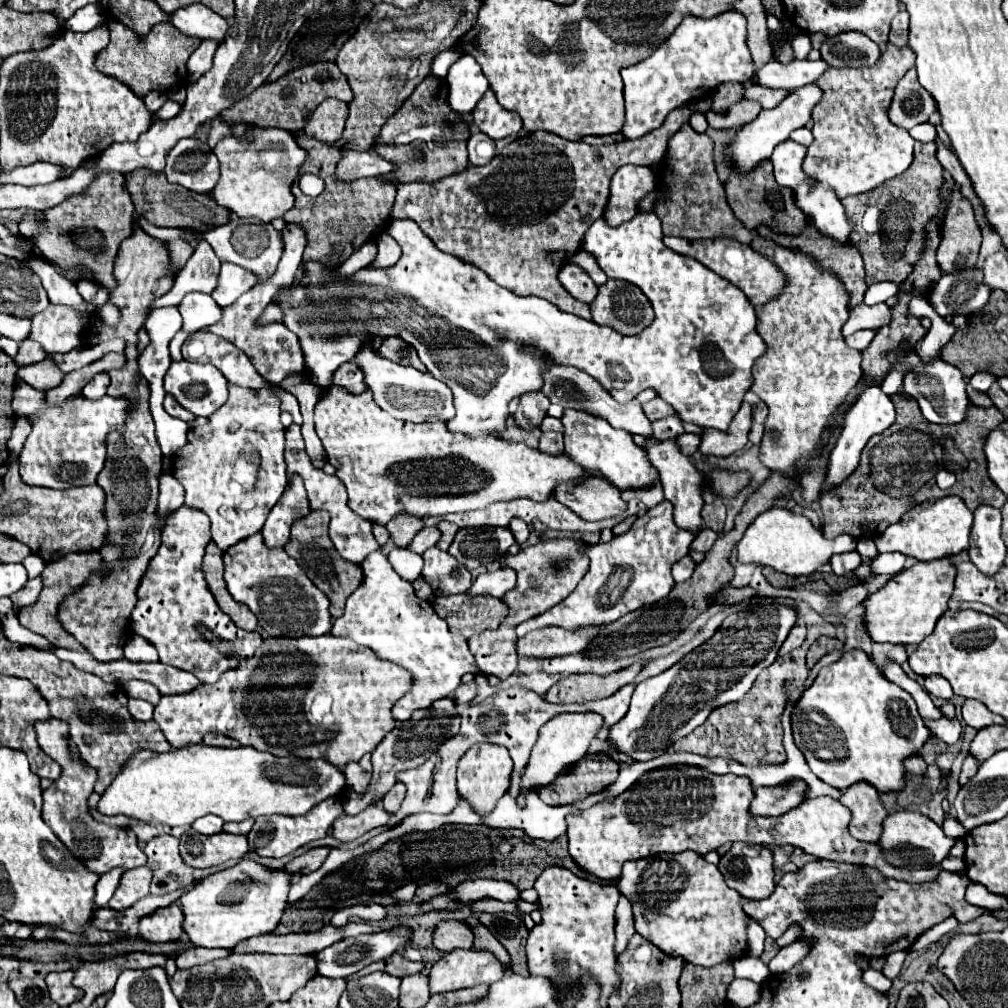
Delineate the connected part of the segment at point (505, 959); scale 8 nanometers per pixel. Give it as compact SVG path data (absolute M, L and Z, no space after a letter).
M469 918L467 920L467 924L473 928L473 932L475 932L475 950L491 950L491 954L495 954L495 958L503 964L503 966L507 966L507 970L509 970L509 966L511 966L511 956L507 954L507 950L501 946L501 942L477 920L477 918Z

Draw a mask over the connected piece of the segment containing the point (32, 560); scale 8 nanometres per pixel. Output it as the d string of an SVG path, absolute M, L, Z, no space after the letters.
M29 554L29 556L23 560L23 566L27 568L27 574L29 574L29 578L35 578L35 576L39 576L39 574L43 572L43 568L45 568L45 562L43 562L41 558L35 558L33 554Z

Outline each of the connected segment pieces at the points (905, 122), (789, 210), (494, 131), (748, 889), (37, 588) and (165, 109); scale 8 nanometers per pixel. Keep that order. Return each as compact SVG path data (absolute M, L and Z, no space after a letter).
M911 68L895 86L895 96L887 110L889 120L899 128L911 130L913 126L927 122L935 110L935 100L919 86L917 72Z
M763 162L763 166L755 168L749 176L739 176L737 172L731 172L727 184L727 202L735 214L735 218L739 218L739 222L743 226L747 226L749 230L759 228L761 224L767 224L769 228L775 228L777 232L783 234L801 234L801 230L805 228L807 220L803 216L803 212L795 206L793 194L787 188L781 188L775 178L773 178L773 166L767 162Z
M487 90L473 110L473 124L493 140L515 136L521 132L521 118L517 112L503 110L499 106L495 92Z
M735 842L731 850L721 856L719 870L727 886L747 900L763 900L775 890L773 854L765 846Z
M29 580L19 592L15 592L15 596L11 596L15 608L19 610L19 608L35 602L37 596L39 596L39 592L41 592L41 588L43 588L43 584L35 584L35 580Z
M167 98L167 102L159 108L157 114L159 114L161 120L169 120L169 118L175 118L179 114L179 110L181 110L181 104L175 102L175 100L171 100L171 98Z

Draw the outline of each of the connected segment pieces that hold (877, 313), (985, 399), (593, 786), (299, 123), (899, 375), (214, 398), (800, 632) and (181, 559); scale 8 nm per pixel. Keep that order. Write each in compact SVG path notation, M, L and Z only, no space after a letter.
M859 304L855 310L851 310L851 316L841 332L843 332L843 338L847 338L849 334L863 328L879 330L889 322L891 322L891 308L887 304L875 304L875 306Z
M967 388L967 394L971 394L971 402L975 406L979 406L979 408L991 408L993 406L993 402L991 402L991 398L987 394L981 394L981 392L973 390L973 388Z
M613 766L613 774L609 774L609 772L583 774L583 772L571 770L569 774L559 778L559 782L555 782L555 786L547 786L547 790L539 790L539 798L549 806L575 804L575 802L587 798L589 794L601 792L607 786L611 786L617 780L617 772L619 772L619 766Z
M335 62L307 64L307 66L287 72L285 76L281 76L275 82L265 82L255 92L251 92L247 98L243 98L241 102L235 102L235 106L223 110L223 114L219 114L219 118L225 124L245 122L245 124L261 126L261 128L283 128L283 130L289 130L295 134L305 128L303 124L305 124L307 116L325 98L337 98L343 102L351 102L351 98L353 98L347 78L343 78L343 74L339 72Z
M897 364L884 378L881 384L881 390L883 390L885 394L889 394L889 396L897 394L897 390L903 386L903 376L905 376L907 372L909 372L909 368L907 368L907 366Z
M187 360L171 362L165 374L165 390L195 416L207 418L227 400L227 380L215 366Z
M793 626L793 628L791 628L791 634L787 636L787 640L783 642L783 646L781 646L781 650L779 650L779 656L789 654L791 650L799 648L803 642L805 642L805 626Z
M181 506L175 512L171 512L167 518L167 524L163 526L161 548L157 556L151 560L147 574L141 580L141 586L137 590L139 600L131 614L131 630L137 636L143 636L145 640L149 640L157 648L159 662L191 672L201 682L217 682L223 672L239 666L241 660L251 658L263 642L259 632L251 634L247 630L239 630L231 622L231 618L227 618L227 614L219 610L211 590L207 588L207 582L201 572L201 560L205 554L205 546L209 542L211 542L211 520L207 518L207 514L191 506Z

